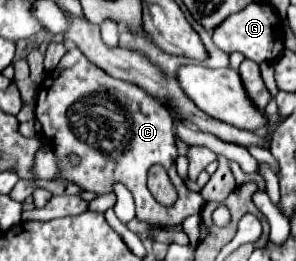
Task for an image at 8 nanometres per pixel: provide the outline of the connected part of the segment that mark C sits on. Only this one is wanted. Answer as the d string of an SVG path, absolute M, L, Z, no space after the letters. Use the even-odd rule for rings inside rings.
M71 47L59 65L45 75L37 93L35 115L41 123L43 137L51 143L57 157L59 173L53 181L69 181L95 195L113 193L113 185L123 183L135 199L135 217L143 223L165 229L181 225L185 217L201 211L201 195L191 191L175 171L177 147L173 119L167 107L133 83L123 83L107 75L103 69L95 67L95 63L91 63L77 47ZM69 153L79 155L81 163L77 167L67 163ZM151 165L161 165L169 173L179 195L175 205L165 207L149 193L147 169Z

